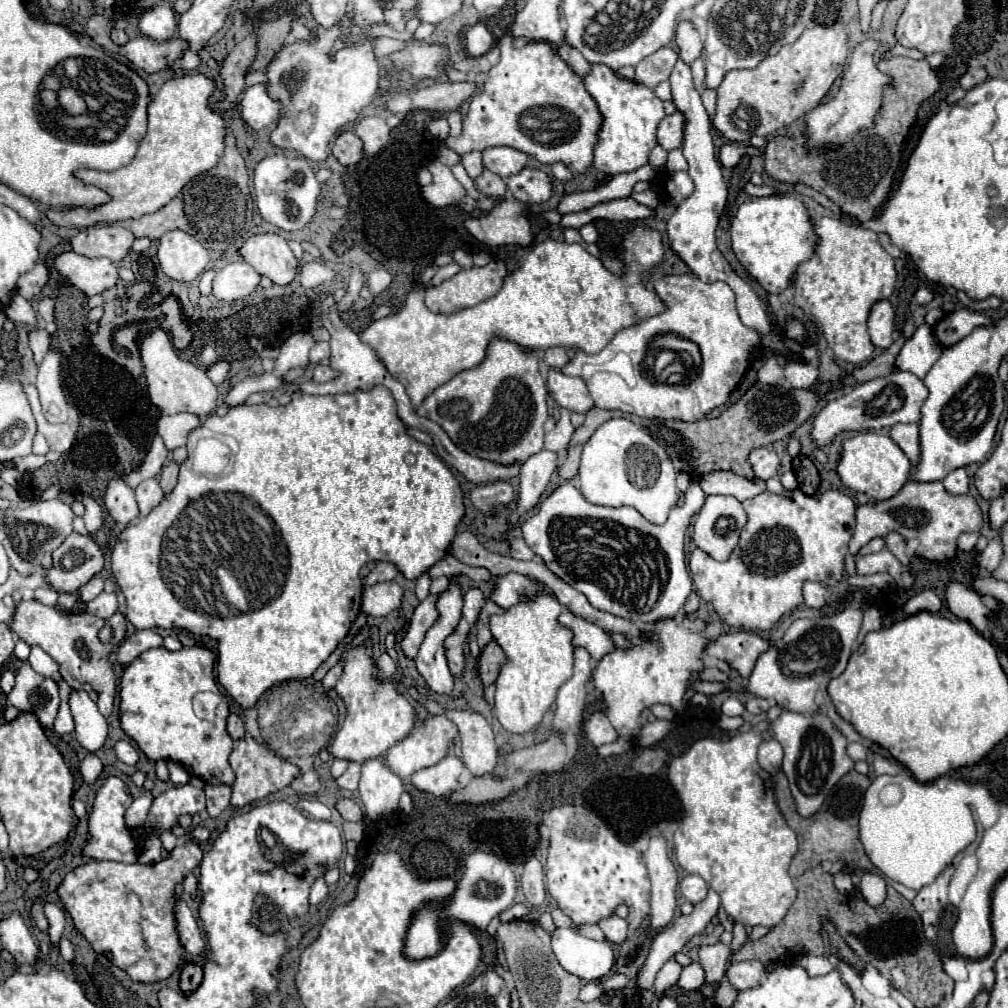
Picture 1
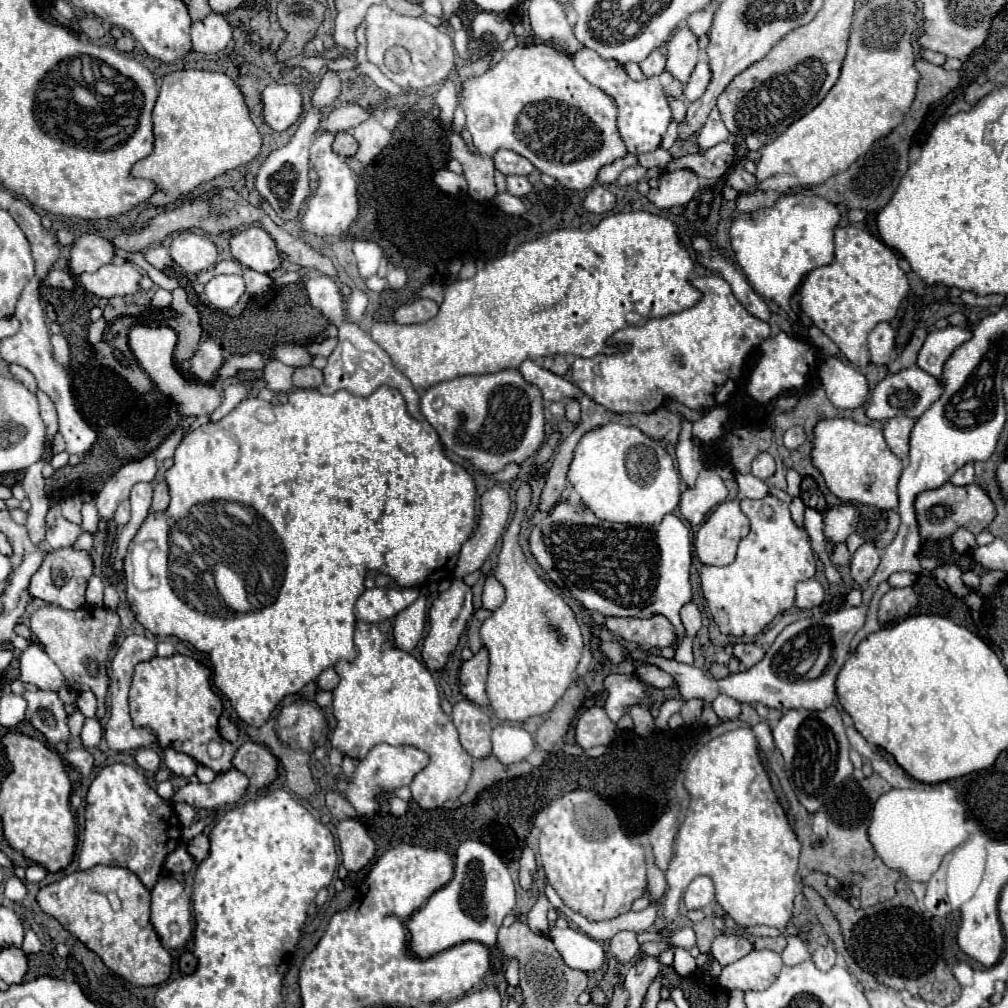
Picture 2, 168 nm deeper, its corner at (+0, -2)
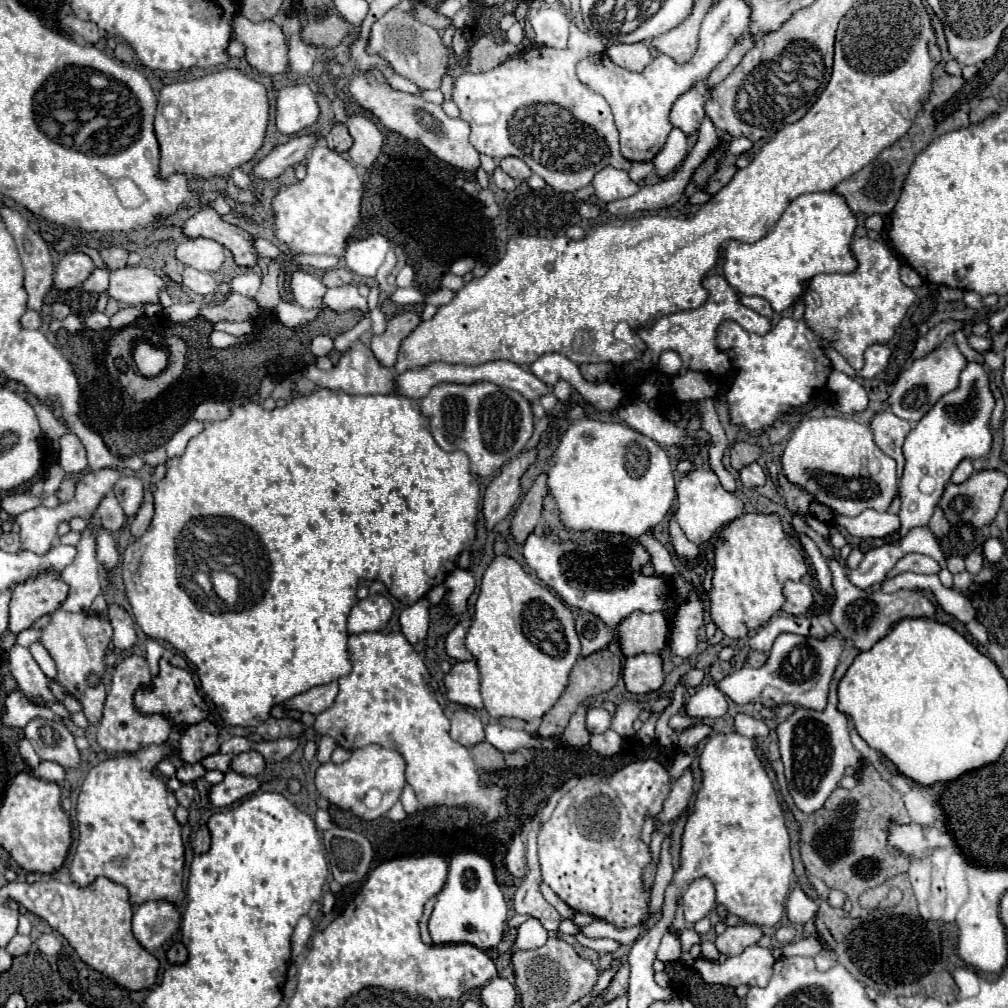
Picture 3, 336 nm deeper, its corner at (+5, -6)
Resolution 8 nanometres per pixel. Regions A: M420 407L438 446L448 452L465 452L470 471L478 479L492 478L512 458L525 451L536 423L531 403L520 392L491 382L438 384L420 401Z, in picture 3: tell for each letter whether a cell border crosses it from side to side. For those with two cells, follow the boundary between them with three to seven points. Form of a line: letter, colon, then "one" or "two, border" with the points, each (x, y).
A: one

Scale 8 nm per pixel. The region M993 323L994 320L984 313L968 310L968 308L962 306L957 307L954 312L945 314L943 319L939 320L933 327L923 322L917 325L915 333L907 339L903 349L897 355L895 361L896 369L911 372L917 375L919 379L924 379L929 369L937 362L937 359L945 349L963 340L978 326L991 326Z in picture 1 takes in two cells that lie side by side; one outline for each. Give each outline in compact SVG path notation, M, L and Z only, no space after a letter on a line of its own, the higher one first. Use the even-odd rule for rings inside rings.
M959 306L954 312L945 314L932 328L937 343L947 349L963 340L978 326L991 326L993 323L994 320L984 313Z
M923 322L917 325L915 333L907 339L897 355L896 369L911 372L919 379L924 379L945 349L937 343L932 326Z

